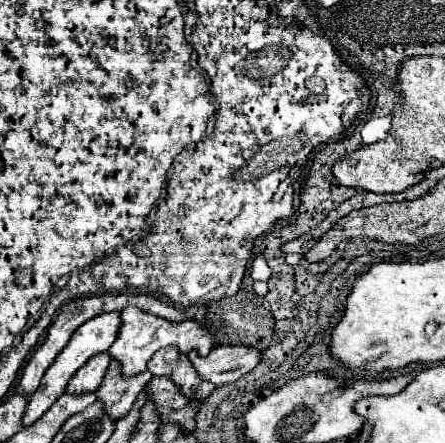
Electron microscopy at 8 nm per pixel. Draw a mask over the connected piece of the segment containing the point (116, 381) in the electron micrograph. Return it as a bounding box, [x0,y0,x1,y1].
[97,360,153,420]

